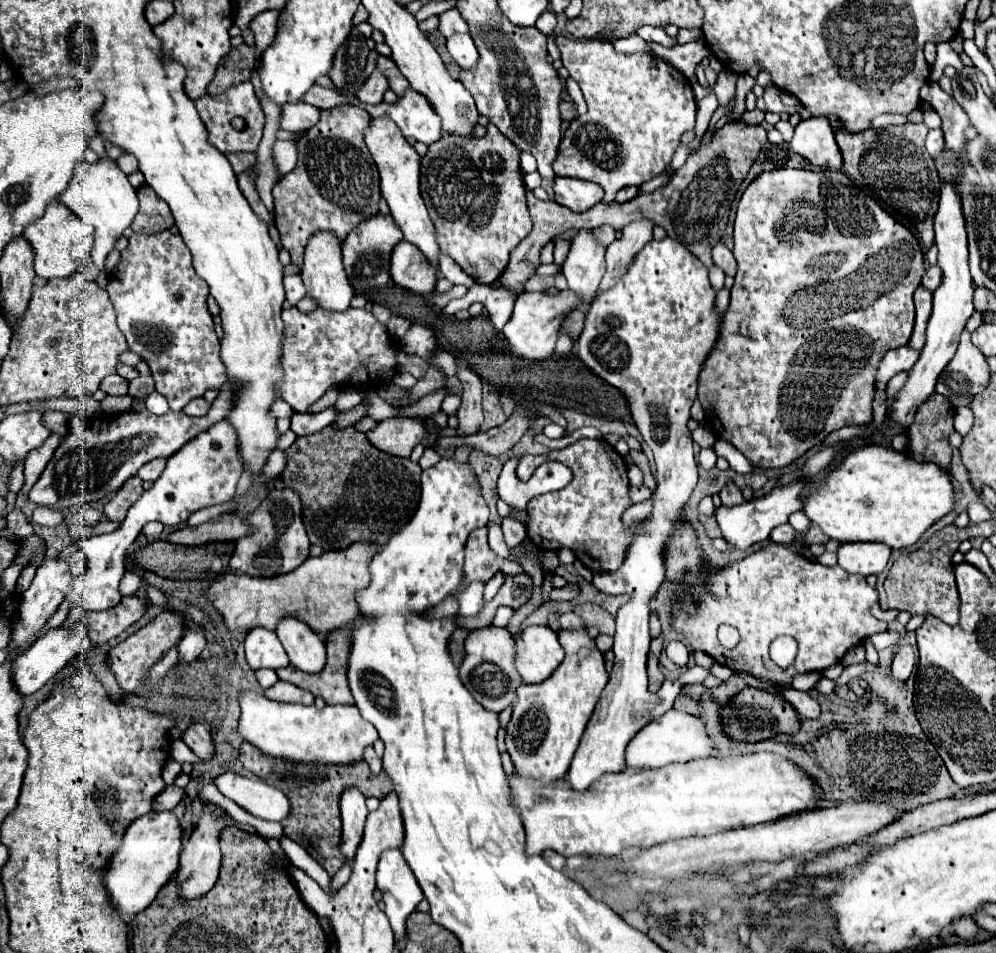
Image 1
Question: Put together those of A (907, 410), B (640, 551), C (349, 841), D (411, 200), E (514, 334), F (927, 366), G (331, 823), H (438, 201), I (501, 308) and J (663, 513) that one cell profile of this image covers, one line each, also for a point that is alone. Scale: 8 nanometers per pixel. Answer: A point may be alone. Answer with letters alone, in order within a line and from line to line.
A F
B J
C
D
E
G
H
I

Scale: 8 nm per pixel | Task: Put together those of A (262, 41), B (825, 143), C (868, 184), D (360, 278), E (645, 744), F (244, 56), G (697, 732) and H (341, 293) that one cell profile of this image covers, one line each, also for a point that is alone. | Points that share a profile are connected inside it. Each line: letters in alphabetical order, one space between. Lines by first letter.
A
B
C
D
E G
F
H

